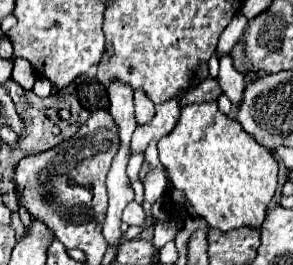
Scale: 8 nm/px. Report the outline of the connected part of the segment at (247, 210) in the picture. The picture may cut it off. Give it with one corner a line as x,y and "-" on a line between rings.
213,100
213,102
203,102
203,104
191,104
191,106
185,106
185,108
181,110
181,118
179,118
177,126
173,128
171,134
167,134
165,138
161,138
161,140
157,142
157,148
159,148
159,158
161,158
161,162
163,162
163,166
165,166
167,172
169,172
171,186
185,192
185,196
187,196
189,204
193,206
193,210
195,210
199,216
203,216
203,218
209,222
211,228
233,230
233,228
241,228
241,226
253,226
253,228
259,228
259,226
263,224
267,204
271,202
271,198
273,198
273,194
275,194
275,188
277,188
277,160
273,158
271,150
267,150
265,146
257,144
257,140
253,140
253,136
249,136
249,134
241,128
241,124
237,124
237,120
231,120
229,116
225,116
225,114
217,108
217,102
215,102
215,100

